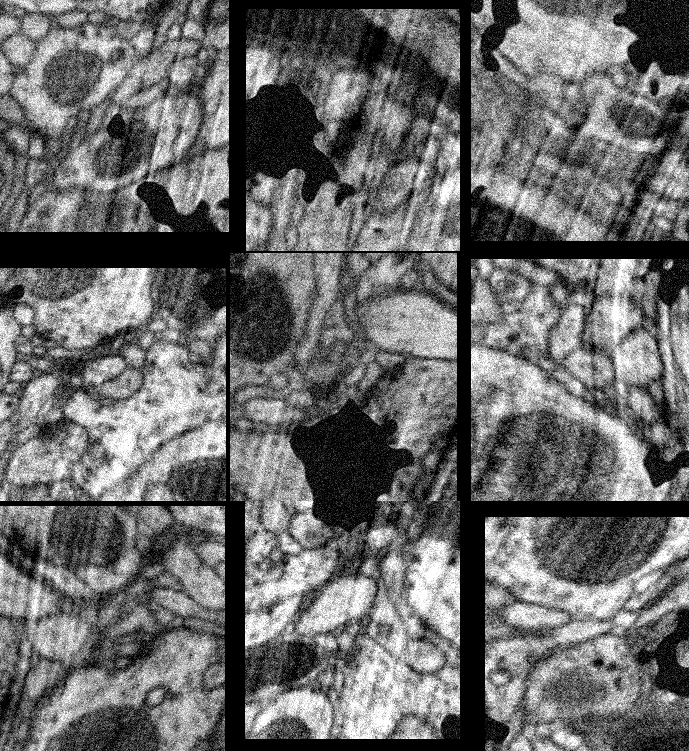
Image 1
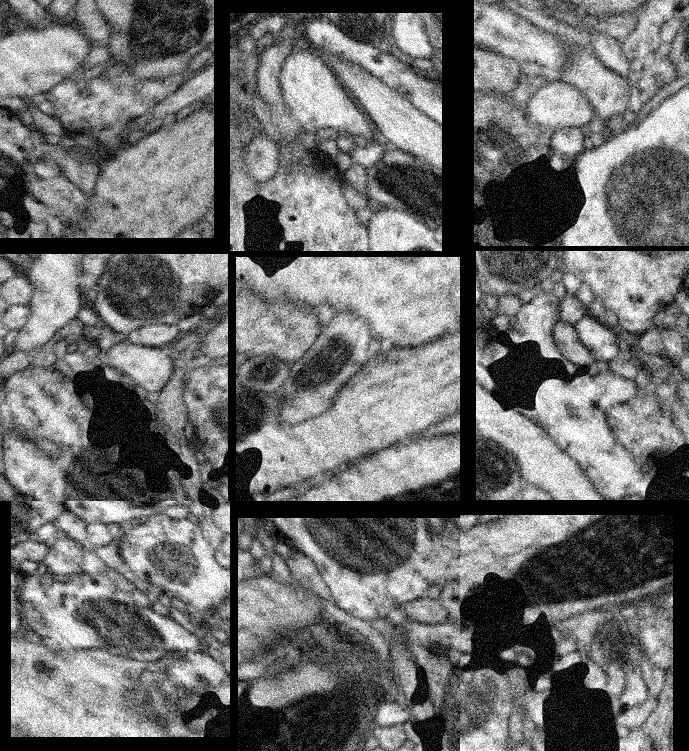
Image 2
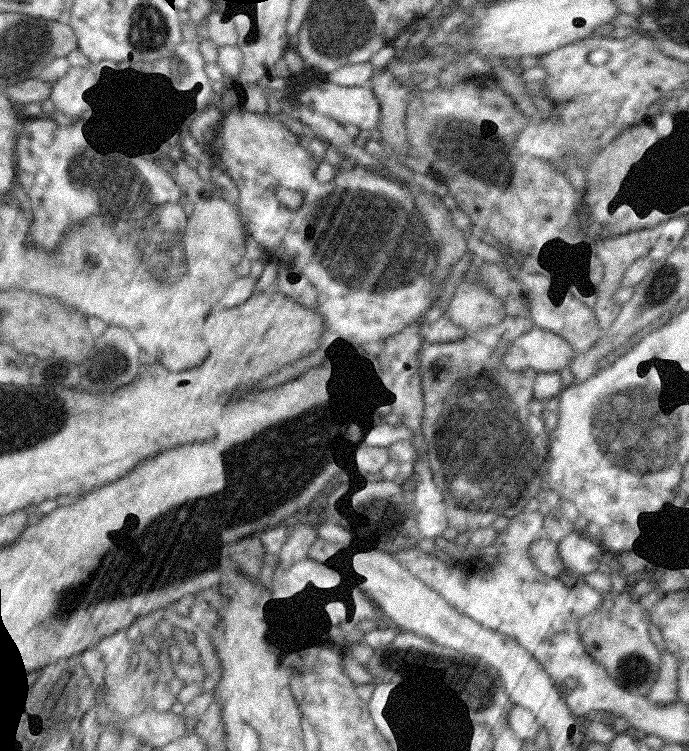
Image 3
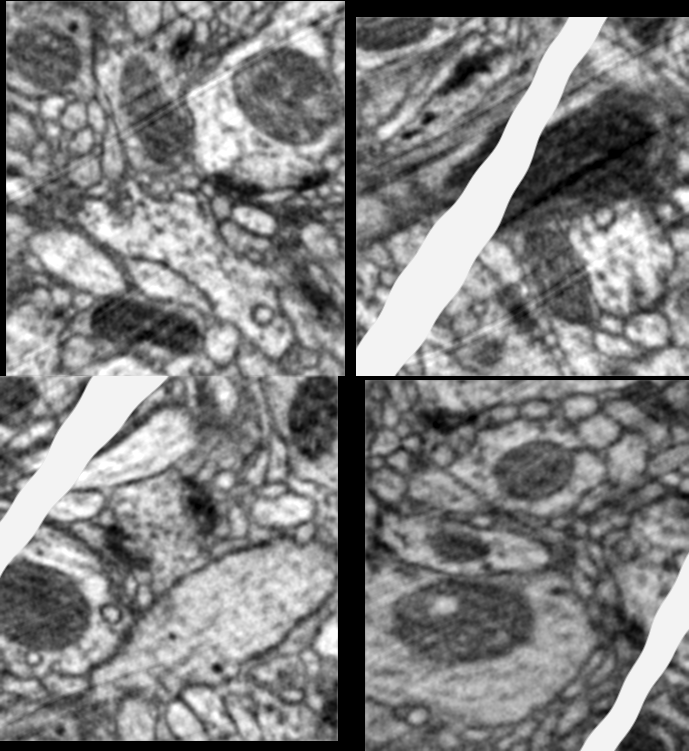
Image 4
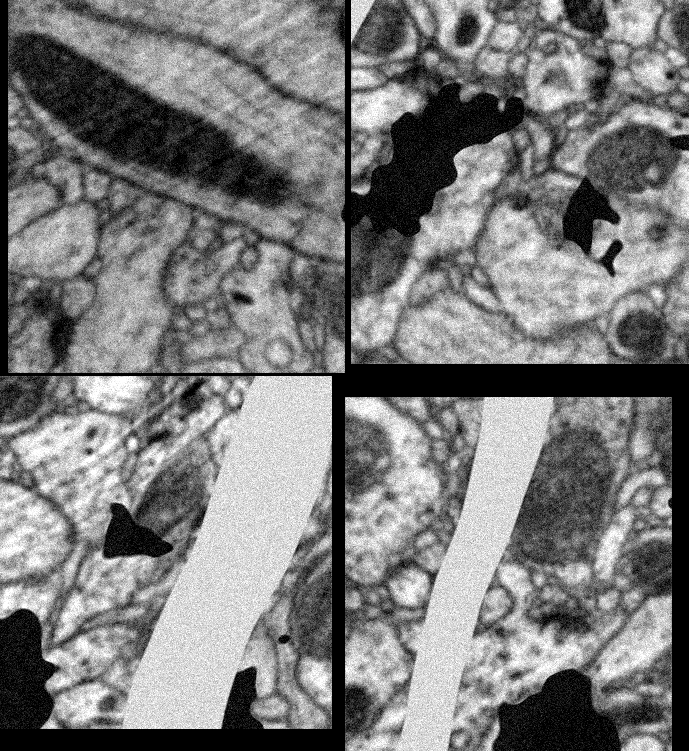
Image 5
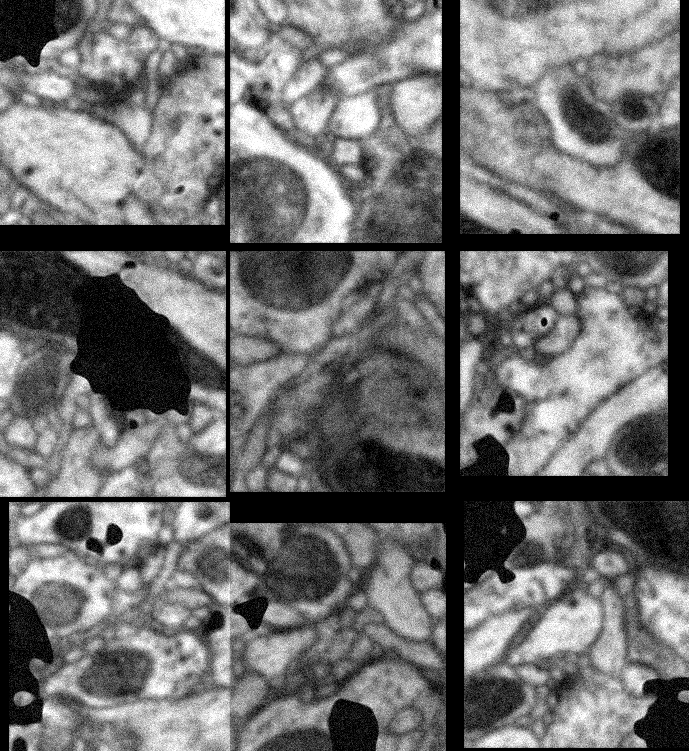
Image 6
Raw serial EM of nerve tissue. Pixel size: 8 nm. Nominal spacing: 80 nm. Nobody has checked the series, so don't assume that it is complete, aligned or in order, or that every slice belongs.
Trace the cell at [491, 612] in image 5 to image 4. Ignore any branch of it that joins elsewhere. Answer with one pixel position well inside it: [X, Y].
[237, 239]

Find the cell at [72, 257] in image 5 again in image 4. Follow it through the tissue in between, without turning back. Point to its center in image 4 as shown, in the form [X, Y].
[78, 262]

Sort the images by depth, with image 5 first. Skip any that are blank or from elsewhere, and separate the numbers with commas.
5, 3, 2, 6, 1, 4

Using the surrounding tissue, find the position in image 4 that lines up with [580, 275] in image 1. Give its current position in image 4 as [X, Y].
[219, 661]

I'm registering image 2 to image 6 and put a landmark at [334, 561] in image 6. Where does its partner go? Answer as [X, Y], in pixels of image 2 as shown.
[112, 281]

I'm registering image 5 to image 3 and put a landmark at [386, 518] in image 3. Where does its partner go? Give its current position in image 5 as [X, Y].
[648, 568]

